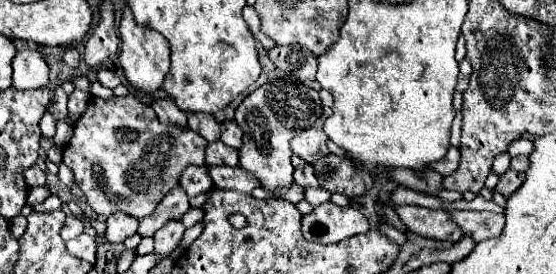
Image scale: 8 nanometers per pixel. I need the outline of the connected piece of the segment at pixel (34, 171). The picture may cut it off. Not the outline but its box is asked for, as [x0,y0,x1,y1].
[25,166,47,186]

